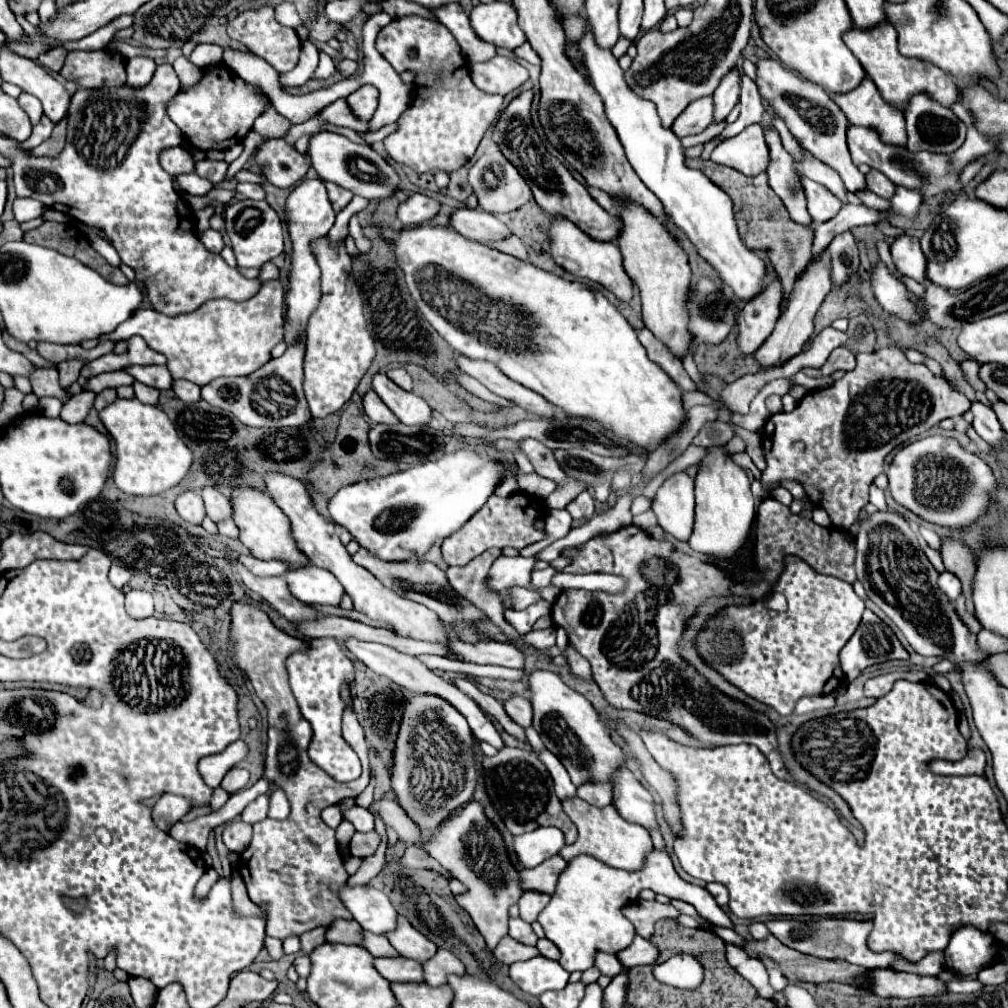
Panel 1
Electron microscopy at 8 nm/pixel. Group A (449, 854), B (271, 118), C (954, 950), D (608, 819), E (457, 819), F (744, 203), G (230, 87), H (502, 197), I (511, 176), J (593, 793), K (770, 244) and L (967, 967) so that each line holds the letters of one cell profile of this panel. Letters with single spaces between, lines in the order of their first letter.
A E
B
C L
D
F K
G
H I
J

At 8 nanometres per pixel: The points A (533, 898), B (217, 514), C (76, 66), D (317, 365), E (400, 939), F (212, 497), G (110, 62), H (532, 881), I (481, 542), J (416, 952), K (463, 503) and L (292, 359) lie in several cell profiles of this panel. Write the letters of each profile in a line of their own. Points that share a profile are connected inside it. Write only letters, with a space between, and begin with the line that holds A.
A
B F
C G
D
E J
H
I
K
L

